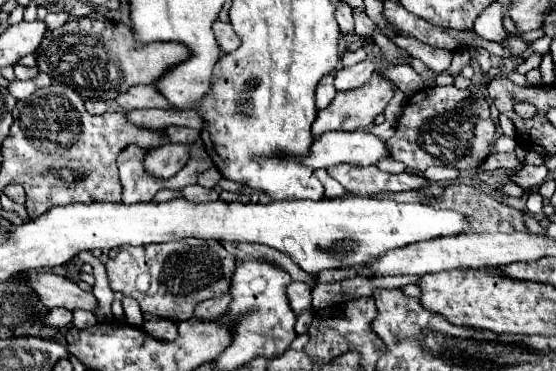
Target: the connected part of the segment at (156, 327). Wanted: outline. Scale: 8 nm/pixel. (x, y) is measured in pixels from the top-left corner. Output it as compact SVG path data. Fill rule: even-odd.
M158 319L158 321L144 321L144 331L152 337L158 337L158 339L176 339L176 333L178 333L178 327L174 321L170 319Z

